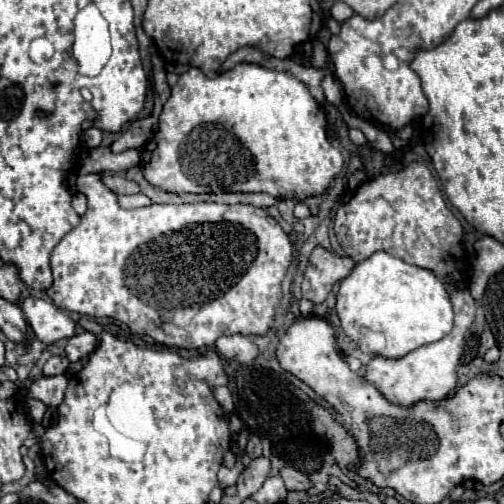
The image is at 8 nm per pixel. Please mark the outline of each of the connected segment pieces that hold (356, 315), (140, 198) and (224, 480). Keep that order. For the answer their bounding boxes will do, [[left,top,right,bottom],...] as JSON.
[[336,252,454,358],[118,194,150,208],[218,458,244,490]]

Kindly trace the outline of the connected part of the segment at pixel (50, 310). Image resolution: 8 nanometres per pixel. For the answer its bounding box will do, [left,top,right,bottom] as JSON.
[20,296,76,344]

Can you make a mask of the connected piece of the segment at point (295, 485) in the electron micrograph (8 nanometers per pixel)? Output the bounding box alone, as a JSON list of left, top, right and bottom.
[280,466,310,490]

